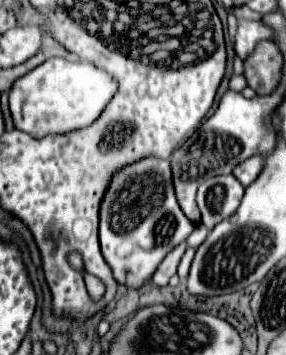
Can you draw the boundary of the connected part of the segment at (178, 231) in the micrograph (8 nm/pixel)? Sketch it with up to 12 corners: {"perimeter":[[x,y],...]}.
{"perimeter":[[169,160],[115,172],[99,242],[117,282],[141,288],[193,222]]}

